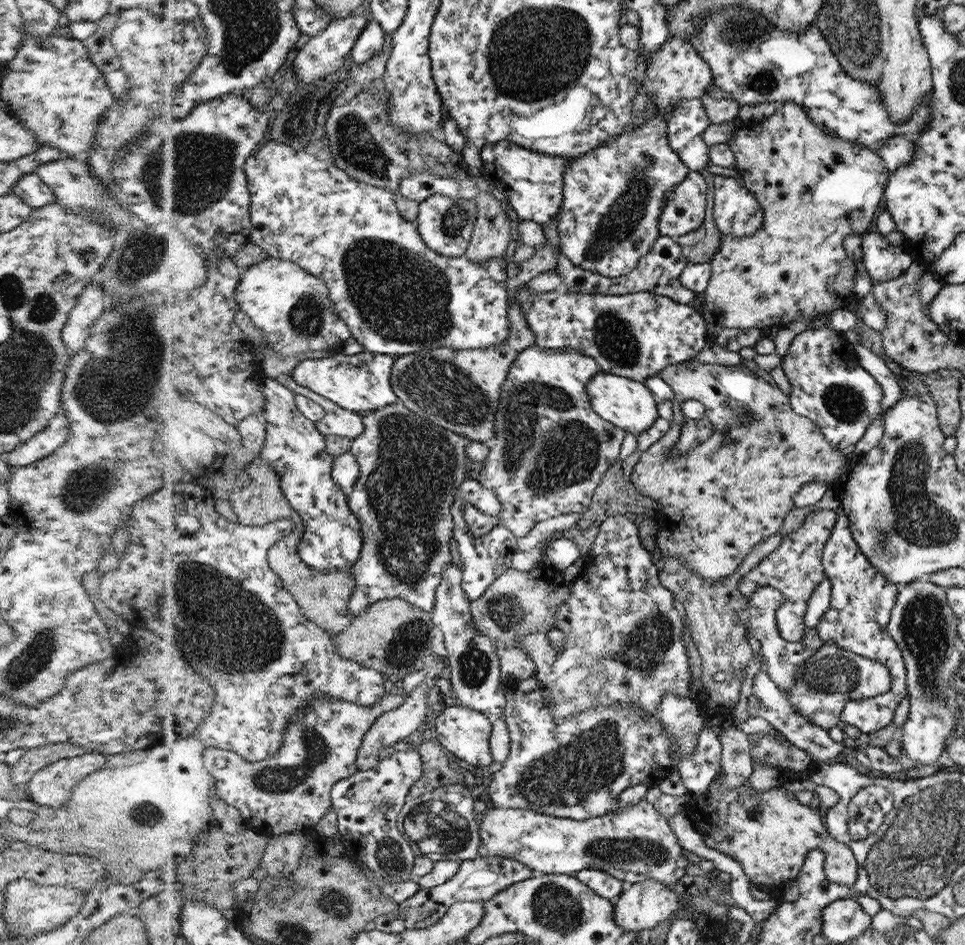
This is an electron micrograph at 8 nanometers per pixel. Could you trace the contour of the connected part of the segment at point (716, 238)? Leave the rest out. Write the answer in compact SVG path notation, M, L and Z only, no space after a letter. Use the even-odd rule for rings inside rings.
M709 165L701 168L698 172L706 180L706 210L704 210L705 220L703 222L706 229L704 239L700 240L696 245L692 246L692 250L688 255L688 262L700 263L711 262L713 256L717 253L723 234L718 230L714 223L713 208L714 208L714 174L709 172Z

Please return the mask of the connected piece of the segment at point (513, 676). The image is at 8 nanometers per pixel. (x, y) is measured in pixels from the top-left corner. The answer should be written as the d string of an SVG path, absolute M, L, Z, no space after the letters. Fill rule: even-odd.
M538 563L531 571L516 570L514 567L505 570L494 582L488 586L480 598L470 603L472 622L481 635L488 635L496 647L496 653L500 660L500 681L506 694L517 689L518 683L534 676L535 662L525 653L521 647L521 640L527 634L548 633L556 625L557 608L563 602L571 598L572 586L564 578L563 571Z

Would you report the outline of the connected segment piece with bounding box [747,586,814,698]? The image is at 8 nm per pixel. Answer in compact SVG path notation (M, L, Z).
M761 586L753 597L748 599L749 628L751 634L756 640L760 641L761 653L766 657L768 676L775 681L778 691L786 698L790 689L796 680L797 672L801 664L810 656L813 655L814 650L808 649L801 641L788 642L781 637L777 627L777 620L775 610L782 602L782 595L779 590L771 586Z

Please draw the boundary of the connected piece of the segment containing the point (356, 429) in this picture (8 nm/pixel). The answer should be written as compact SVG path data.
M282 375L278 378L282 384L285 384L288 388L291 388L297 395L303 394L313 398L316 402L319 402L327 411L326 417L320 420L317 424L320 428L320 432L324 433L326 438L332 434L338 434L340 437L347 437L355 441L366 433L366 414L365 412L353 412L344 409L343 406L336 404L336 402L326 398L322 394L318 394L311 388L302 386L291 375Z

